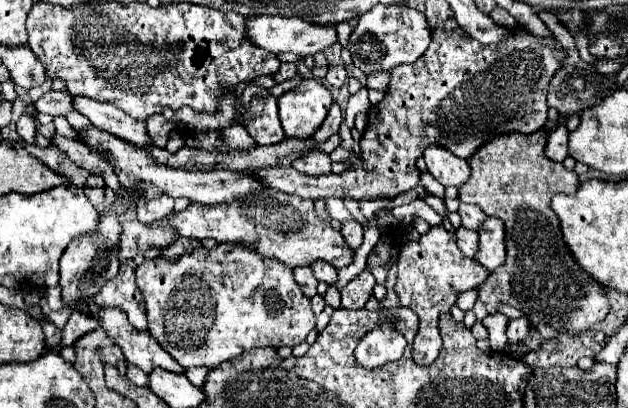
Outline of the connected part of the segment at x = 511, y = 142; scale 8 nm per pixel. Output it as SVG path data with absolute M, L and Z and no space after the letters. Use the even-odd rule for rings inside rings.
M545 128L533 132L533 134L521 134L521 132L509 132L495 136L487 144L483 144L469 162L471 176L469 180L459 188L459 200L477 204L487 216L501 218L507 228L507 264L503 268L497 268L489 274L485 284L477 288L479 300L485 302L487 310L493 314L497 310L499 302L507 302L511 306L517 306L523 314L531 318L531 324L535 326L535 332L523 340L527 350L535 350L545 340L557 338L557 334L567 328L571 334L585 332L589 326L601 322L609 312L609 300L603 292L603 288L591 280L585 272L579 272L579 266L575 264L571 252L567 252L567 246L563 244L561 232L559 232L559 220L555 212L551 210L549 202L551 196L557 192L563 194L575 194L579 186L579 176L575 172L569 172L561 162L555 162L545 156L545 144L547 144L547 132Z

